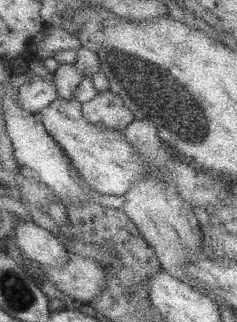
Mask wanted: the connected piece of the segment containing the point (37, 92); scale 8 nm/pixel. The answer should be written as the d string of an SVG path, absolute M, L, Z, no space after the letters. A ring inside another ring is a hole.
M40 77L31 78L17 88L17 103L23 111L37 114L57 98L56 88L52 80Z

